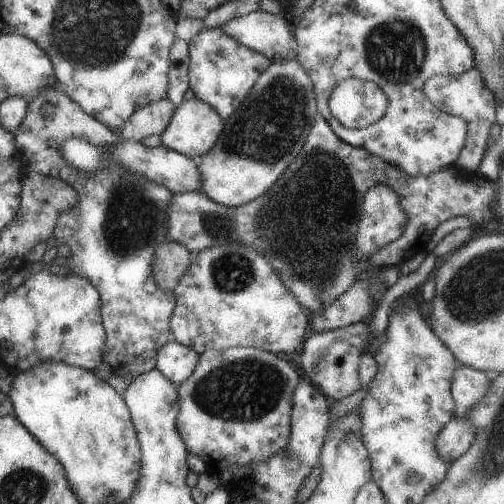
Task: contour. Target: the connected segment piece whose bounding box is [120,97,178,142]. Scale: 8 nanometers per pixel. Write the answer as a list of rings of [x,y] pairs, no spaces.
[[[166,97],[141,106],[120,127],[122,138],[140,142],[146,137],[162,134],[177,108]]]

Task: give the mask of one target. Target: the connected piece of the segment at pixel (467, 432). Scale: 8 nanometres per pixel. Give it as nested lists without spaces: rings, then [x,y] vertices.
[[[454,416],[438,433],[435,453],[447,463],[451,463],[468,450],[474,437],[473,426],[465,418]]]

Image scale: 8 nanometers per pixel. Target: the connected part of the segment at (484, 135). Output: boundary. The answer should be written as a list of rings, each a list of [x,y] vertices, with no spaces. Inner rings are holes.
[[[472,67],[469,71],[457,75],[434,75],[423,84],[423,93],[446,114],[462,117],[467,122],[467,137],[458,155],[456,166],[465,171],[476,171],[482,162],[490,143],[490,127],[496,123],[495,96],[487,89],[480,71]]]

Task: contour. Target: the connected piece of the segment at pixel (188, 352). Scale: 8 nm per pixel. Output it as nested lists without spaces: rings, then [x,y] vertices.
[[[169,340],[158,349],[155,367],[169,381],[179,385],[192,374],[199,363],[199,358],[200,355],[196,351],[179,342]]]

